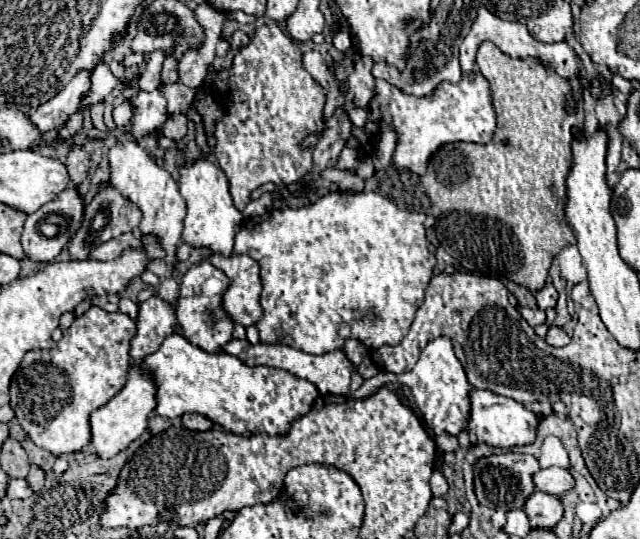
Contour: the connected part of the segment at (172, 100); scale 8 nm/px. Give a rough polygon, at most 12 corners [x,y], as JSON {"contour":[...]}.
{"contour":[[180,83],[162,85],[170,113],[182,113],[196,89]]}

